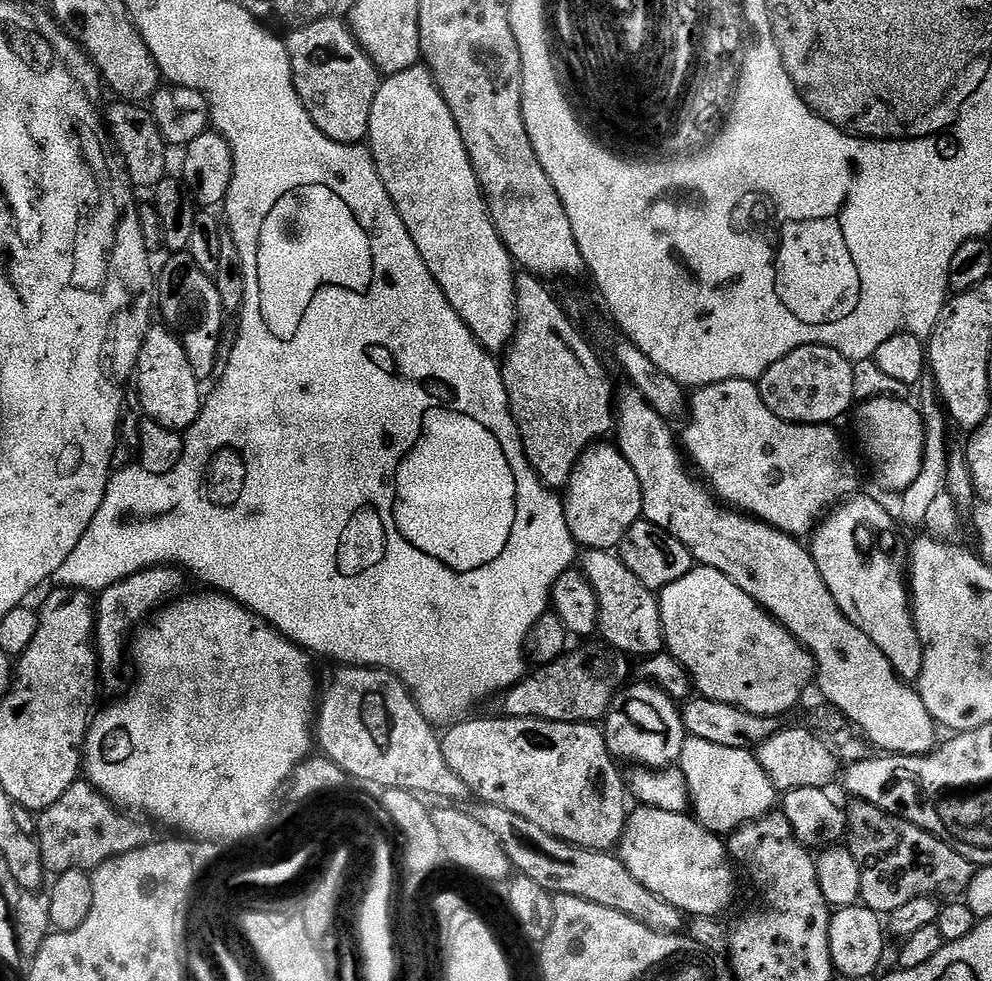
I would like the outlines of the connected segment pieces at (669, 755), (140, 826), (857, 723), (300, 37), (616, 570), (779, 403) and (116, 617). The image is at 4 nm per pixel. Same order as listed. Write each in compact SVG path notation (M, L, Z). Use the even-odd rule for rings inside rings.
M635 682L629 688L621 687L616 695L612 697L612 704L608 708L608 715L602 721L604 741L608 751L612 753L617 761L629 760L629 765L641 768L659 770L671 768L677 763L682 754L682 742L685 738L684 723L680 717L680 708L677 701L669 698L662 689L648 682Z
M77 778L70 790L66 790L66 794L54 802L54 806L39 813L38 819L41 862L48 874L70 870L91 873L116 856L143 848L150 840L143 819L118 810L84 778Z
M631 386L625 387L625 392L619 393L618 399L614 404L614 440L616 448L624 455L630 466L634 468L635 474L638 476L638 482L641 483L641 489L644 491L644 510L643 519L649 520L654 526L658 526L662 530L666 530L674 538L678 538L678 542L682 542L682 546L686 546L690 550L693 561L697 565L713 568L722 574L726 574L726 578L730 578L730 582L734 582L734 586L738 586L738 590L742 590L756 603L757 609L769 612L782 627L788 631L787 635L793 640L797 640L808 653L811 663L814 665L814 680L816 676L816 684L820 687L820 692L827 703L832 704L845 715L849 725L853 729L858 730L859 735L869 740L870 743L884 754L895 754L897 756L926 756L929 752L937 747L936 732L938 733L938 725L932 719L930 713L926 710L926 706L922 702L919 691L911 683L905 682L897 676L893 671L887 659L876 646L874 642L870 642L870 638L866 638L866 634L862 634L862 630L858 630L858 626L854 626L854 622L850 622L846 618L846 614L842 614L842 610L838 610L838 602L834 602L834 594L830 594L830 586L826 586L826 582L822 582L822 574L818 574L818 566L814 562L811 551L807 547L804 548L799 539L794 536L787 536L785 532L779 532L777 528L771 528L768 524L764 524L761 520L754 520L750 516L743 515L723 504L712 495L711 491L695 475L688 476L690 473L689 465L686 463L685 457L682 455L681 449L678 447L678 440L672 437L669 421L664 420L651 408L646 402L646 398L642 398L642 394L638 394L638 390Z
M335 15L322 18L286 36L292 81L306 114L330 138L339 144L359 145L368 139L370 110L382 83L382 75L364 51L351 27Z
M588 550L583 553L582 564L583 560L583 574L590 586L594 586L594 594L598 598L599 635L604 636L603 643L617 653L625 652L628 656L636 656L635 658L657 655L664 648L664 627L657 593L642 586L642 582L638 582L638 578L630 574L615 551Z
M832 345L798 346L786 358L778 358L766 374L762 374L758 387L762 402L770 406L770 414L782 418L787 424L835 425L857 403L854 394L853 361Z
M175 566L145 568L144 571L99 593L94 604L96 610L94 644L98 649L98 668L103 675L105 672L106 675L112 676L119 670L120 663L124 660L124 647L127 644L129 647L134 633L153 613L165 607L177 594L185 591L184 579L186 579L185 573Z

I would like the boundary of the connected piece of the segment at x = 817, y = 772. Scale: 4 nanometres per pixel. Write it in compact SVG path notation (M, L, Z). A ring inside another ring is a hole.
M807 726L800 728L781 727L766 742L755 749L762 770L766 770L766 778L775 786L777 793L796 792L806 788L827 789L828 784L837 783L842 772L842 764L836 761L834 753L828 749L829 741L812 732Z

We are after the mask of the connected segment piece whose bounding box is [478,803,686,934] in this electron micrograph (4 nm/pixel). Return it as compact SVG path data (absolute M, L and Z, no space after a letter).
M481 803L479 807L478 815L482 826L486 826L486 830L490 830L494 838L498 838L513 869L519 875L530 878L530 882L538 882L542 890L551 892L553 896L573 896L594 902L598 906L606 906L610 910L618 910L655 932L680 934L685 931L684 913L670 906L670 902L650 894L650 890L646 890L646 886L642 886L626 870L619 855L611 851L595 852L589 848L576 848L546 834L540 827L534 826L534 822L513 814L511 810L502 810L502 806Z

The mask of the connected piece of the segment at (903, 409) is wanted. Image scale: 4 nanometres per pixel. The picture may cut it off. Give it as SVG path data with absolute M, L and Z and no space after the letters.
M872 399L861 405L862 436L869 456L876 464L877 482L886 490L905 491L918 478L923 465L924 421L921 411L909 401Z

